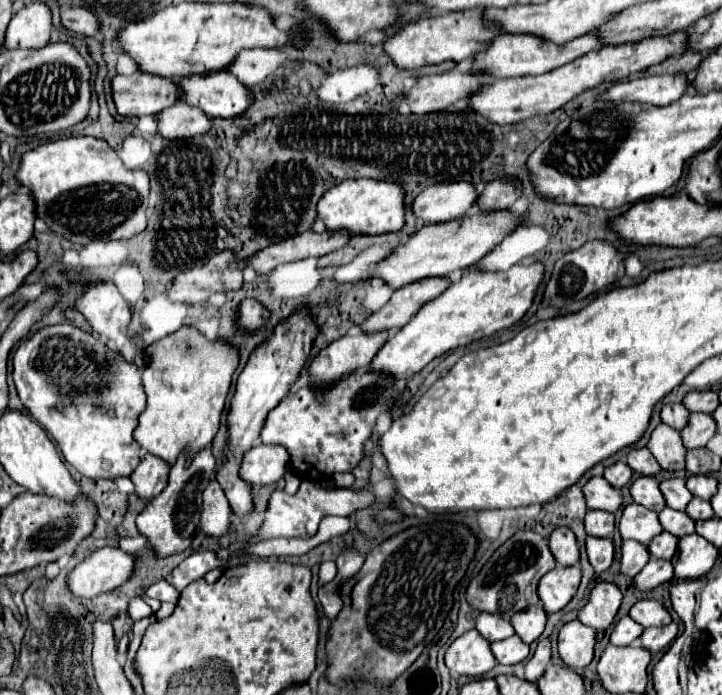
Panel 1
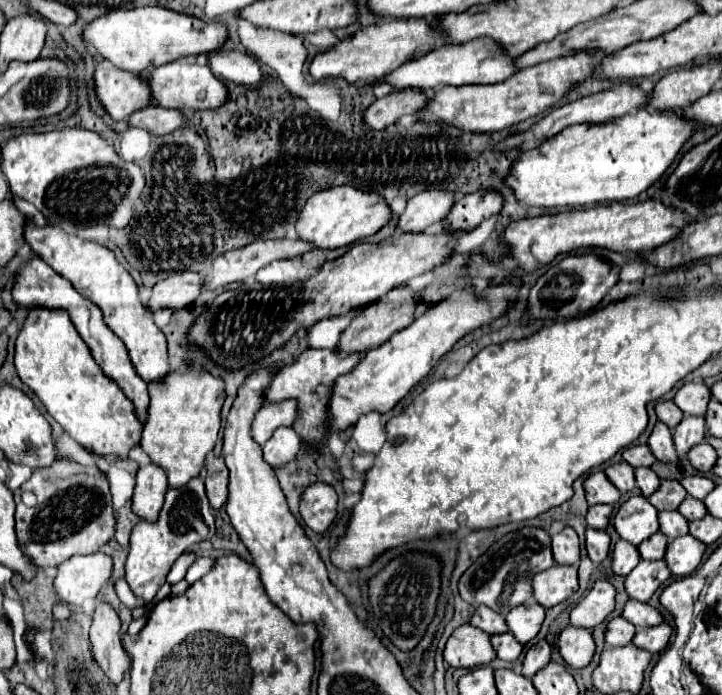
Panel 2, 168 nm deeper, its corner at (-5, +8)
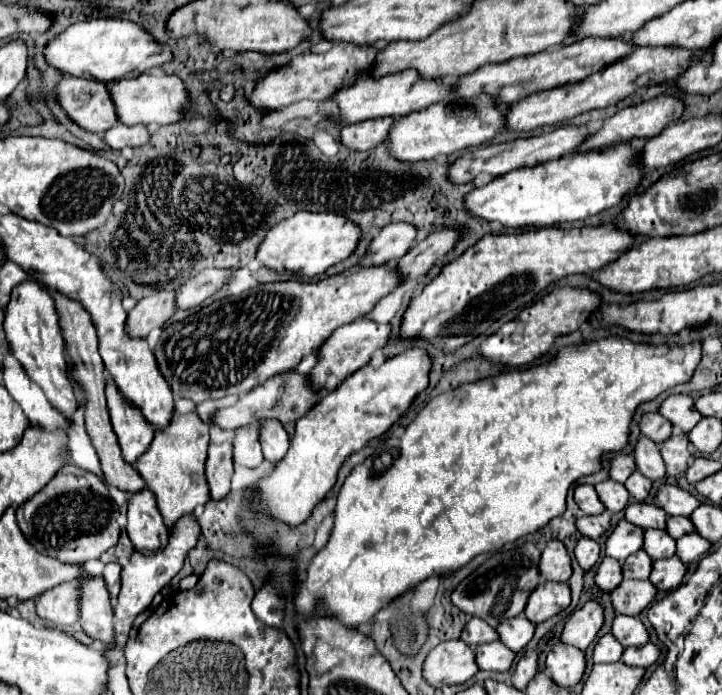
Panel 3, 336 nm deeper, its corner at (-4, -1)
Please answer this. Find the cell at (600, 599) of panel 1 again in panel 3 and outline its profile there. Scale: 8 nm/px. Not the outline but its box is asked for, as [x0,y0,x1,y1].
[561,600,603,650]

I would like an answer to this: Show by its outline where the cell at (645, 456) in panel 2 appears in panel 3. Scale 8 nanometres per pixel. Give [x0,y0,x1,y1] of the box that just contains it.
[609,454,635,482]

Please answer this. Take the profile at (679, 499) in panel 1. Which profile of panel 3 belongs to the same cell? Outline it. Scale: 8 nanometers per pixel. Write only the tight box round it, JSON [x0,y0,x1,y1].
[625,502,667,530]

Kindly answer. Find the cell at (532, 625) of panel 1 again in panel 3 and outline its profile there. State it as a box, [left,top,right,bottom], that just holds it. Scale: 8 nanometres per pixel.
[495,614,535,652]

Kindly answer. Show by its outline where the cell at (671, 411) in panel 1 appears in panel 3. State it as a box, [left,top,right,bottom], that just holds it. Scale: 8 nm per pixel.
[639,412,671,444]

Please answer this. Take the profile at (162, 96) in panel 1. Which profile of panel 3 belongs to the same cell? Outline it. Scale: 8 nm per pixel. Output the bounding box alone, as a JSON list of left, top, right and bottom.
[55,78,117,134]

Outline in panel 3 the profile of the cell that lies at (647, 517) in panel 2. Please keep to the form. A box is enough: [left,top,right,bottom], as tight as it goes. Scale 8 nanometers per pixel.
[605,520,643,564]

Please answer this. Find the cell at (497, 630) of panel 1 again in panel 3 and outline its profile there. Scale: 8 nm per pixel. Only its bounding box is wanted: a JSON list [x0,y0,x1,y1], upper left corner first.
[461,618,497,648]

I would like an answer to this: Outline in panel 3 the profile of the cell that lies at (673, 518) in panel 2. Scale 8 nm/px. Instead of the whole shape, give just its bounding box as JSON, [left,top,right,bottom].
[643,530,675,560]

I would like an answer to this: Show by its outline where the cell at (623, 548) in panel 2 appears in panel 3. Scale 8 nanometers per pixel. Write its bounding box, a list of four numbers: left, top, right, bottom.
[595,558,623,592]

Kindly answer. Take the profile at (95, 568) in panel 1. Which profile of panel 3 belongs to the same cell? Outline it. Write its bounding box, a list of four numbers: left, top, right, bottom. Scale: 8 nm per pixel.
[37,584,79,626]

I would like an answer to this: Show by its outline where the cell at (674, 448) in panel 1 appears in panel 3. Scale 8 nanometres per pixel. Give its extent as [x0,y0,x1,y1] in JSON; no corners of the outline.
[633,436,665,480]

